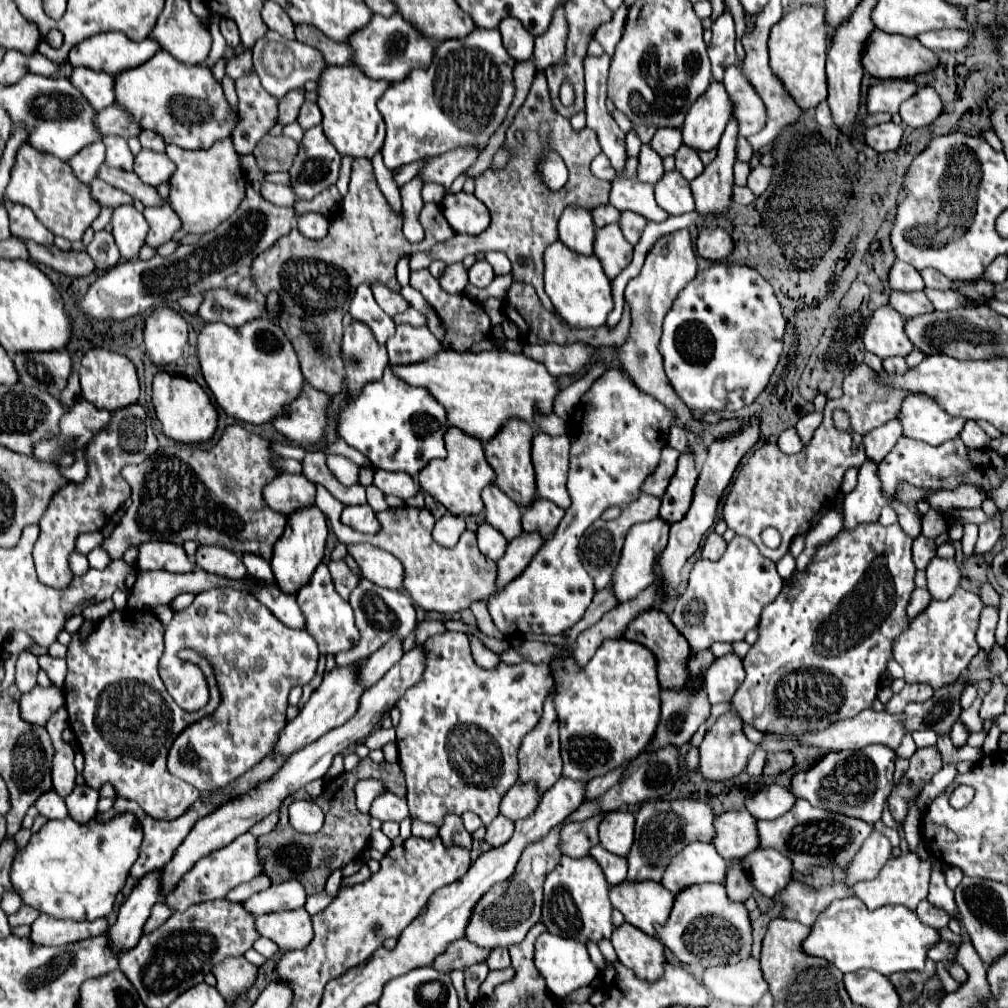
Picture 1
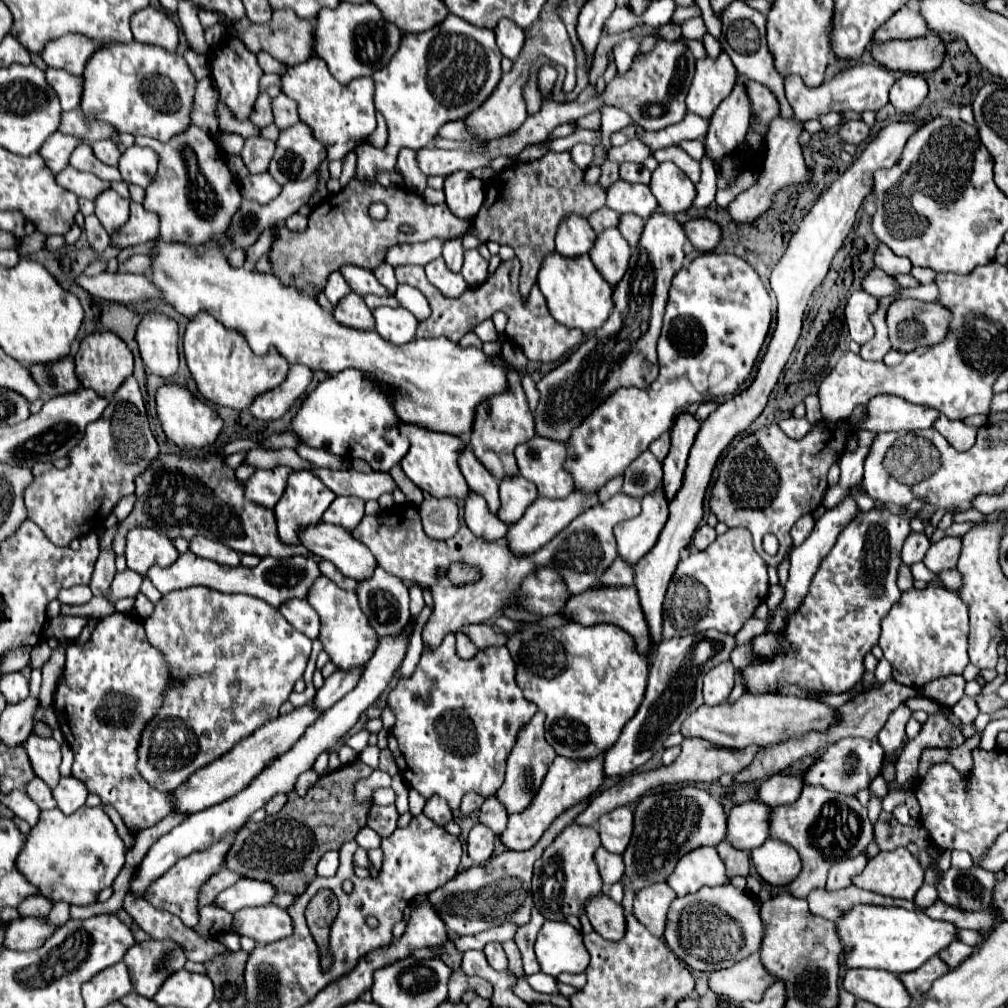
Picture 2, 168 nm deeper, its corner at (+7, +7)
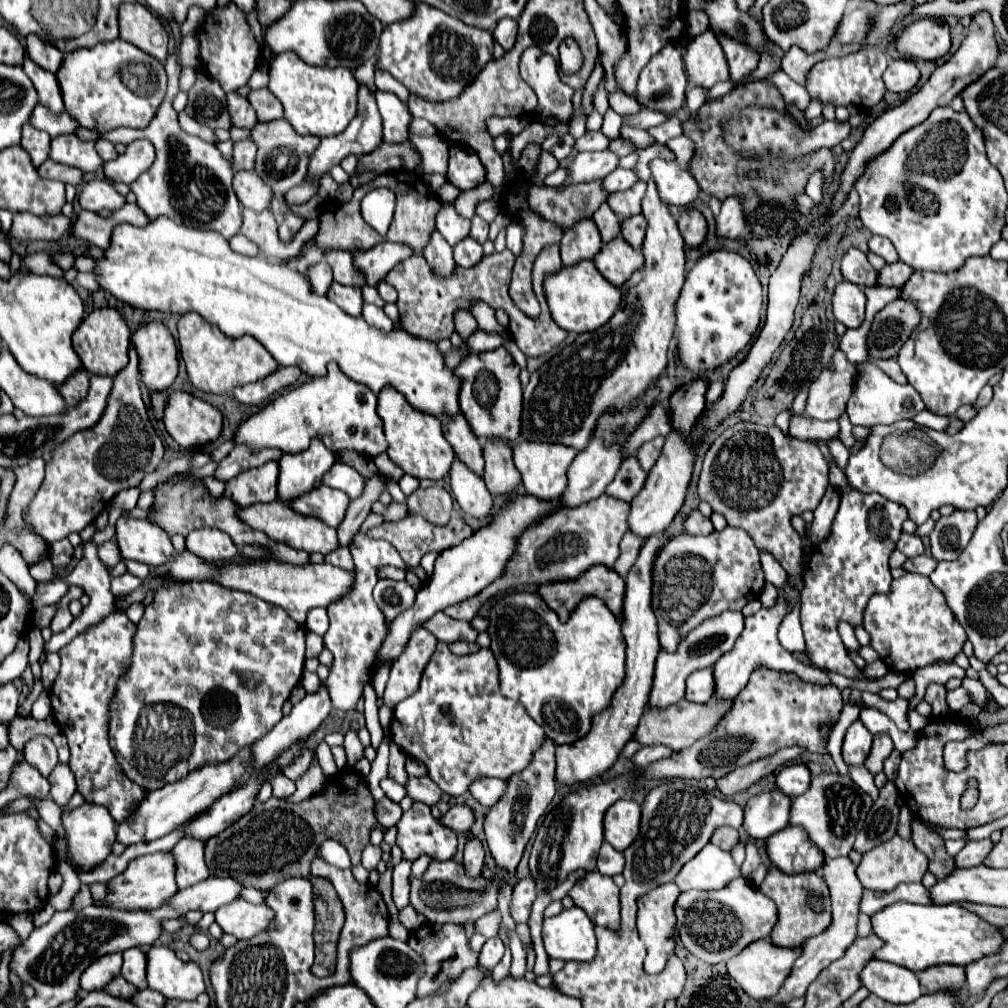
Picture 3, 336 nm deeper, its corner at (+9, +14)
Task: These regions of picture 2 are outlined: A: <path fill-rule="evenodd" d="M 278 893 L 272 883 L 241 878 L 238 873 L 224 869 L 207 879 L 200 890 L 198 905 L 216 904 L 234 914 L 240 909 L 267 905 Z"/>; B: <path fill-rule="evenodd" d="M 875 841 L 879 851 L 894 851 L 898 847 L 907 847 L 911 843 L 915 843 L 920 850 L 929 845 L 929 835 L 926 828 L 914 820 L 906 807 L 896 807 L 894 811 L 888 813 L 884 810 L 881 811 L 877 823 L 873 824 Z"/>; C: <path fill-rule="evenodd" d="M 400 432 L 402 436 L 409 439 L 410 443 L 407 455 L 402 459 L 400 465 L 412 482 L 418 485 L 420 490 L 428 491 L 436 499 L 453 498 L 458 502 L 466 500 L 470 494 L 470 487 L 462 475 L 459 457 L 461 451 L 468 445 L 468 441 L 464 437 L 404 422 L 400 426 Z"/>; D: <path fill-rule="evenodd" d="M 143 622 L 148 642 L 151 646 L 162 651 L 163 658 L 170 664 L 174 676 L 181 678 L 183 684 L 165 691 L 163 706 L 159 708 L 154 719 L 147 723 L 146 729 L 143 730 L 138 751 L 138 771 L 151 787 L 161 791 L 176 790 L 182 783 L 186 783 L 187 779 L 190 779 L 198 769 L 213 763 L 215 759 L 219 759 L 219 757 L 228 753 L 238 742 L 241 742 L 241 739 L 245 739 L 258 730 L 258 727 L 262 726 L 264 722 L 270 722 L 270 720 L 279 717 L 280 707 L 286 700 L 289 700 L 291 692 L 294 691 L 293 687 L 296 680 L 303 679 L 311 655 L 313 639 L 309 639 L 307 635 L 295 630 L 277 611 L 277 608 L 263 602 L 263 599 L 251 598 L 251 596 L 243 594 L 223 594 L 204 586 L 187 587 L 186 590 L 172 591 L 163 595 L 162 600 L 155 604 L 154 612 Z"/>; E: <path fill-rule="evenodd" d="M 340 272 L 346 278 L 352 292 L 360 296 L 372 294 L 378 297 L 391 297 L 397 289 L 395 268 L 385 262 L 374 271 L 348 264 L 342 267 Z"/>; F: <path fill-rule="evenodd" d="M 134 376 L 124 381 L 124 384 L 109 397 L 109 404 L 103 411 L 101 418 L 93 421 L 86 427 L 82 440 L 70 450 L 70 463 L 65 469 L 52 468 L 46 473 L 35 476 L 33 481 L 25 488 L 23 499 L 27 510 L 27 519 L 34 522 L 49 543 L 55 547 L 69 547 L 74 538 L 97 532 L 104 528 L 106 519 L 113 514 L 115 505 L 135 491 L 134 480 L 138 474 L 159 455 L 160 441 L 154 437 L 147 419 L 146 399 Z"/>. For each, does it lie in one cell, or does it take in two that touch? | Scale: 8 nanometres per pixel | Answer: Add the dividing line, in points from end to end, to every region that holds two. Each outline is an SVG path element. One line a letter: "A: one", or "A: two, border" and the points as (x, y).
A: two, border (240, 877), (233, 884), (222, 890), (212, 901), (213, 903)
B: two, border (892, 812), (891, 814), (902, 824), (912, 826), (917, 823)
C: one
D: one
E: two, border (373, 271), (373, 274), (392, 294)
F: one

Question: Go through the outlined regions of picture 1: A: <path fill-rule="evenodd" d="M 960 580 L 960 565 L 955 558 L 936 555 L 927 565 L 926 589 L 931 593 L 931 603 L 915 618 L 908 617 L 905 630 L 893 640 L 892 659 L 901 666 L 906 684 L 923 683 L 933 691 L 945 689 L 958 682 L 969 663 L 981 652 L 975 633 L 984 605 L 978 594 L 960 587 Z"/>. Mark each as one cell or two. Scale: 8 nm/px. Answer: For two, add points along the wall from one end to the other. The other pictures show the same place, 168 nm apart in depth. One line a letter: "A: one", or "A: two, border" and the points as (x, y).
A: two, border (959, 587), (947, 598), (932, 599)

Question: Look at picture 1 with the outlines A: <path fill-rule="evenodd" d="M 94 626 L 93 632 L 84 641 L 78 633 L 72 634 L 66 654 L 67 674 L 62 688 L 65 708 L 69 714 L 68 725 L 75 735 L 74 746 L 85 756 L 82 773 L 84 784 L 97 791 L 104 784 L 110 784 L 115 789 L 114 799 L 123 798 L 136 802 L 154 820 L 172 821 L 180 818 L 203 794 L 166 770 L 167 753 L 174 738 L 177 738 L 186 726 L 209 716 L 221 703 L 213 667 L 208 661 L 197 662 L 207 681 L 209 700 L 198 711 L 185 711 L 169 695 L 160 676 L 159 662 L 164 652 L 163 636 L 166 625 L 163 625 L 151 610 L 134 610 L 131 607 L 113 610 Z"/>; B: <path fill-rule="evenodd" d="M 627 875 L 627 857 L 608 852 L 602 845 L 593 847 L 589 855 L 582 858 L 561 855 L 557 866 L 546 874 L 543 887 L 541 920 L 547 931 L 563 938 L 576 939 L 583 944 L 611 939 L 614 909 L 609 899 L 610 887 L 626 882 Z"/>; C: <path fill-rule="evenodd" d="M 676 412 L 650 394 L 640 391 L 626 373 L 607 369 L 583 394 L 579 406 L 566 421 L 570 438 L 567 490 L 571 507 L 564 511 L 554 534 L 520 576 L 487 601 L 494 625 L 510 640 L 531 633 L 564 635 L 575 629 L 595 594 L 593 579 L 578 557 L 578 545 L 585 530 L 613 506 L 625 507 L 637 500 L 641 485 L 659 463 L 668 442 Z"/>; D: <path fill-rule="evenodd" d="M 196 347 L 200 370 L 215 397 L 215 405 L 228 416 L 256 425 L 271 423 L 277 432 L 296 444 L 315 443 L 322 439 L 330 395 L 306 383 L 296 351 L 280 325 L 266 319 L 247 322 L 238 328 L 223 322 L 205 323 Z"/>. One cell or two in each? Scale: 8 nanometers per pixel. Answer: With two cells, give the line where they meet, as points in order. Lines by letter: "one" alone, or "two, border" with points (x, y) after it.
A: one
B: two, border (590, 854), (601, 867), (604, 877), (610, 886)
C: one
D: two, border (305, 382), (300, 387), (296, 396), (271, 422)

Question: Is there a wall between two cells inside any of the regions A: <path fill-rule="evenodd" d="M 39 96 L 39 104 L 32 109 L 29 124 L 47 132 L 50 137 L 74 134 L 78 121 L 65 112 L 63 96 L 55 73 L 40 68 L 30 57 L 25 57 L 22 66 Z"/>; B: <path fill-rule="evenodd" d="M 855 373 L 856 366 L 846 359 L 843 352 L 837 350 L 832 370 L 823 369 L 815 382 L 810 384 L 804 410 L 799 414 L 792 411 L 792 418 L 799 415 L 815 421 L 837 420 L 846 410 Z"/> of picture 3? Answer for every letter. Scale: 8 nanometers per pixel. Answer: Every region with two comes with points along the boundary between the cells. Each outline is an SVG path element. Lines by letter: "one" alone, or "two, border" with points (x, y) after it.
A: two, border (39, 104), (54, 112), (64, 111)
B: one

